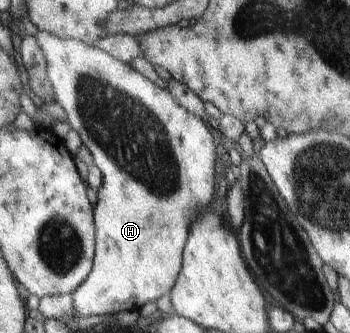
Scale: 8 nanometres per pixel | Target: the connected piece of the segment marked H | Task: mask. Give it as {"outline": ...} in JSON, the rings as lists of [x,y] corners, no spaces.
{"outline":[[[39,29],[37,42],[41,45],[41,50],[45,53],[46,61],[48,62],[47,72],[50,78],[56,102],[66,111],[68,115],[67,122],[71,128],[75,129],[81,135],[84,145],[89,148],[94,156],[96,165],[103,172],[103,186],[101,190],[97,191],[97,206],[94,207],[94,217],[96,220],[97,234],[96,234],[96,257],[94,260],[94,269],[91,271],[89,278],[75,292],[72,292],[74,310],[80,316],[97,316],[99,314],[119,314],[125,310],[141,311],[145,304],[155,303],[163,296],[171,296],[173,287],[178,281],[178,276],[182,274],[184,269],[184,250],[186,249],[186,242],[190,237],[191,225],[194,220],[206,209],[207,205],[211,205],[217,197],[216,193],[218,184],[215,183],[217,178],[217,146],[213,140],[211,130],[205,126],[205,122],[197,115],[190,113],[183,106],[173,98],[173,95],[168,90],[163,90],[148,78],[145,78],[133,64],[123,62],[115,58],[103,49],[97,47],[90,47],[84,42],[77,39],[62,39],[53,33]]]}

